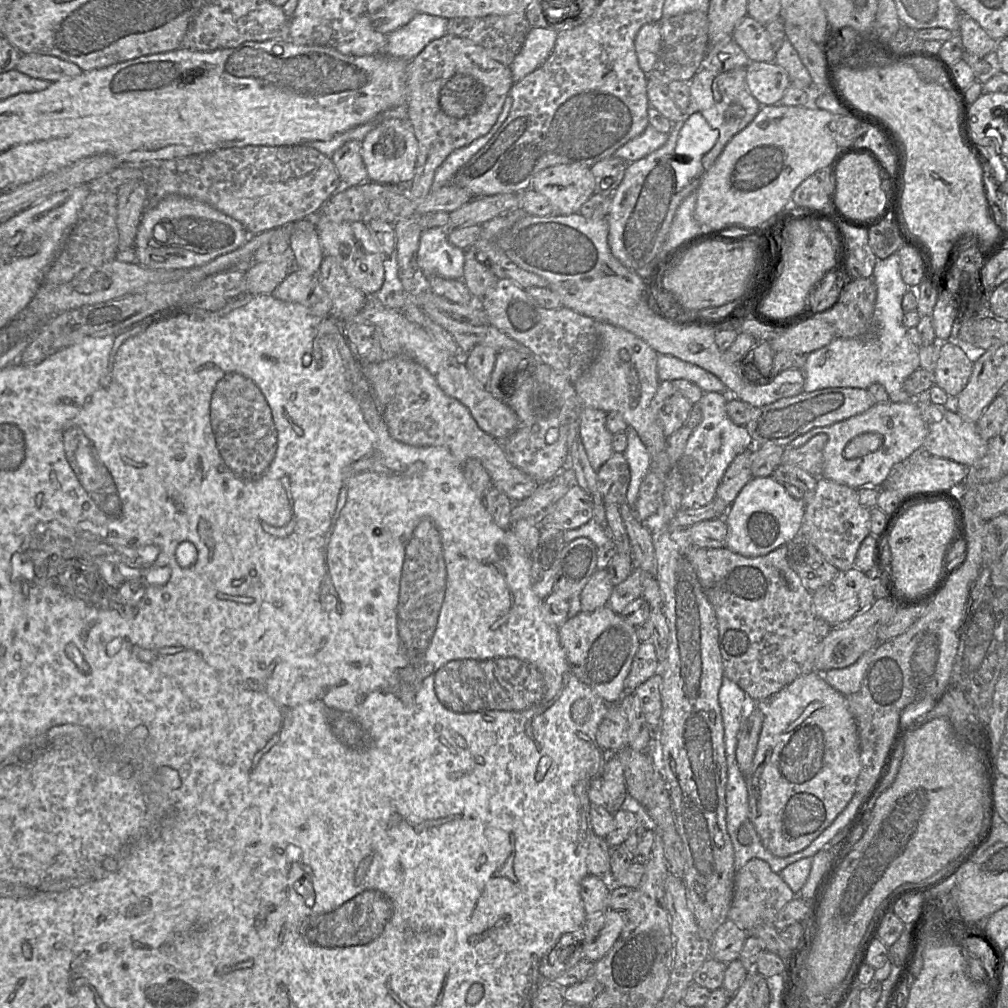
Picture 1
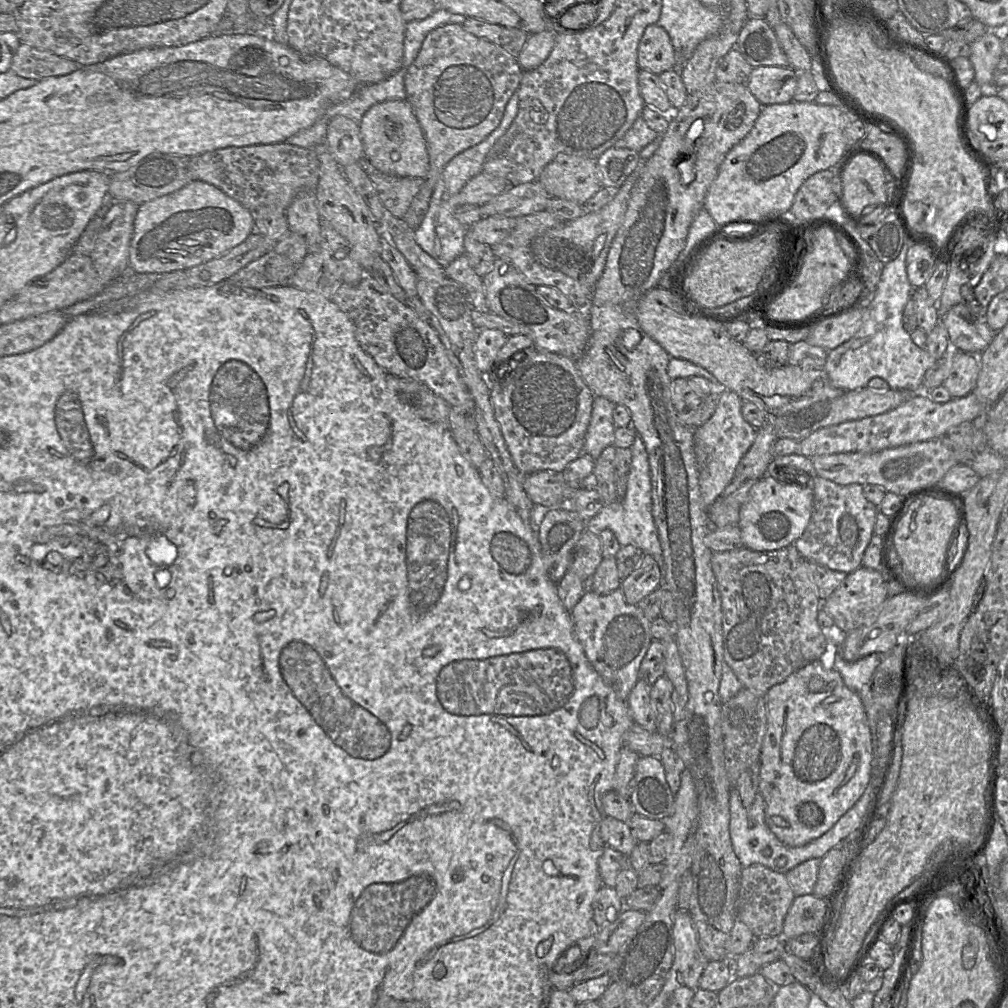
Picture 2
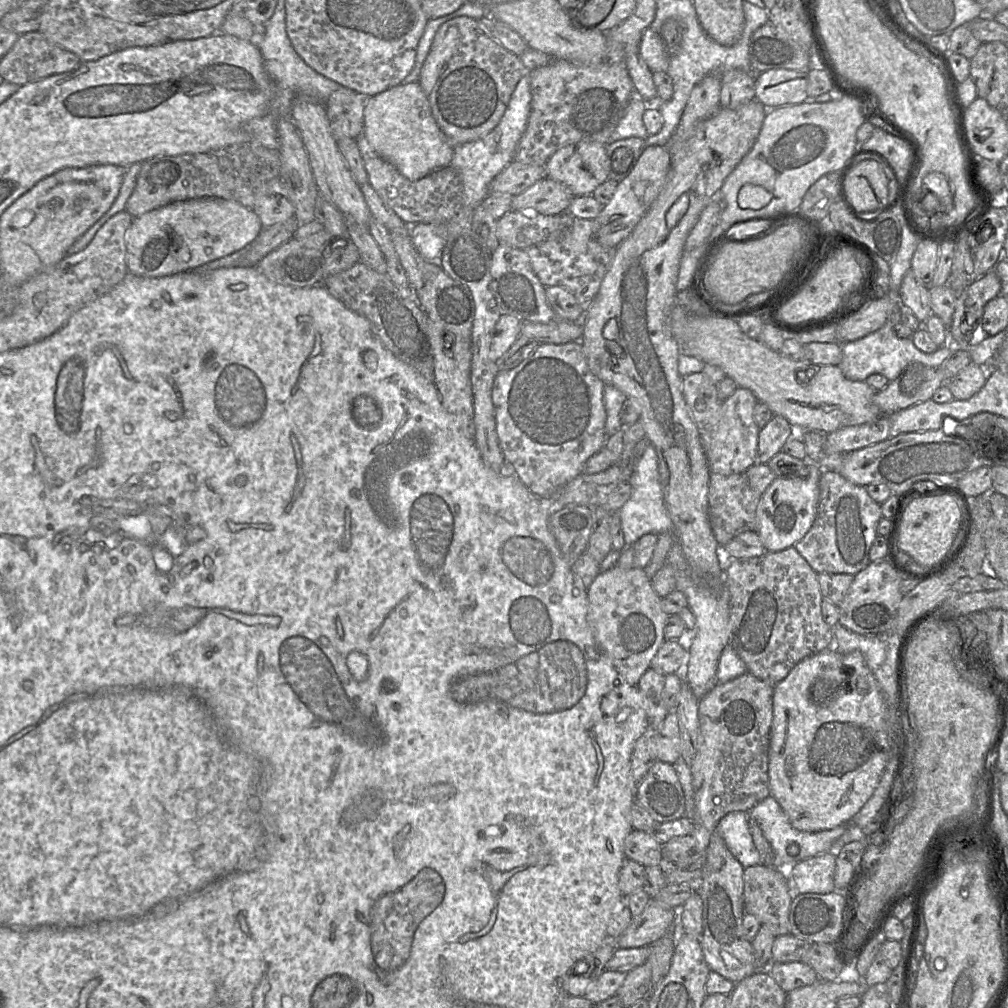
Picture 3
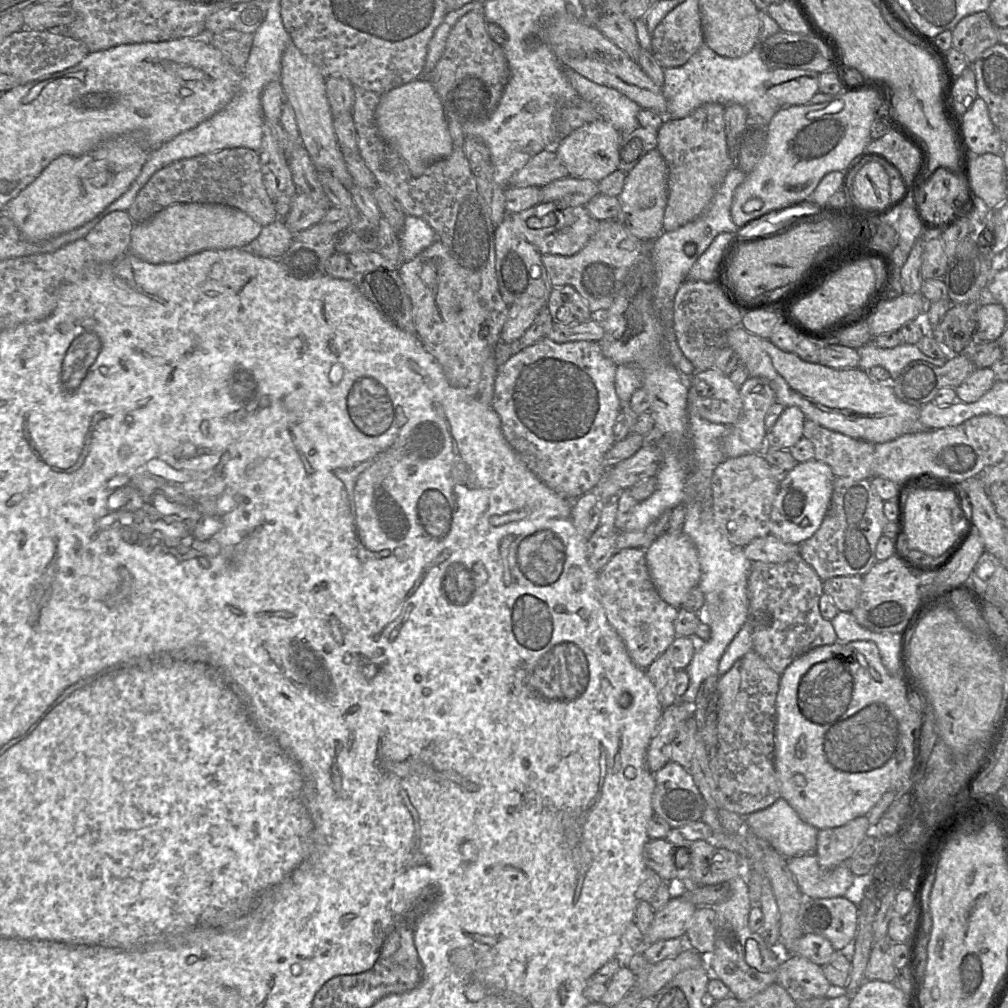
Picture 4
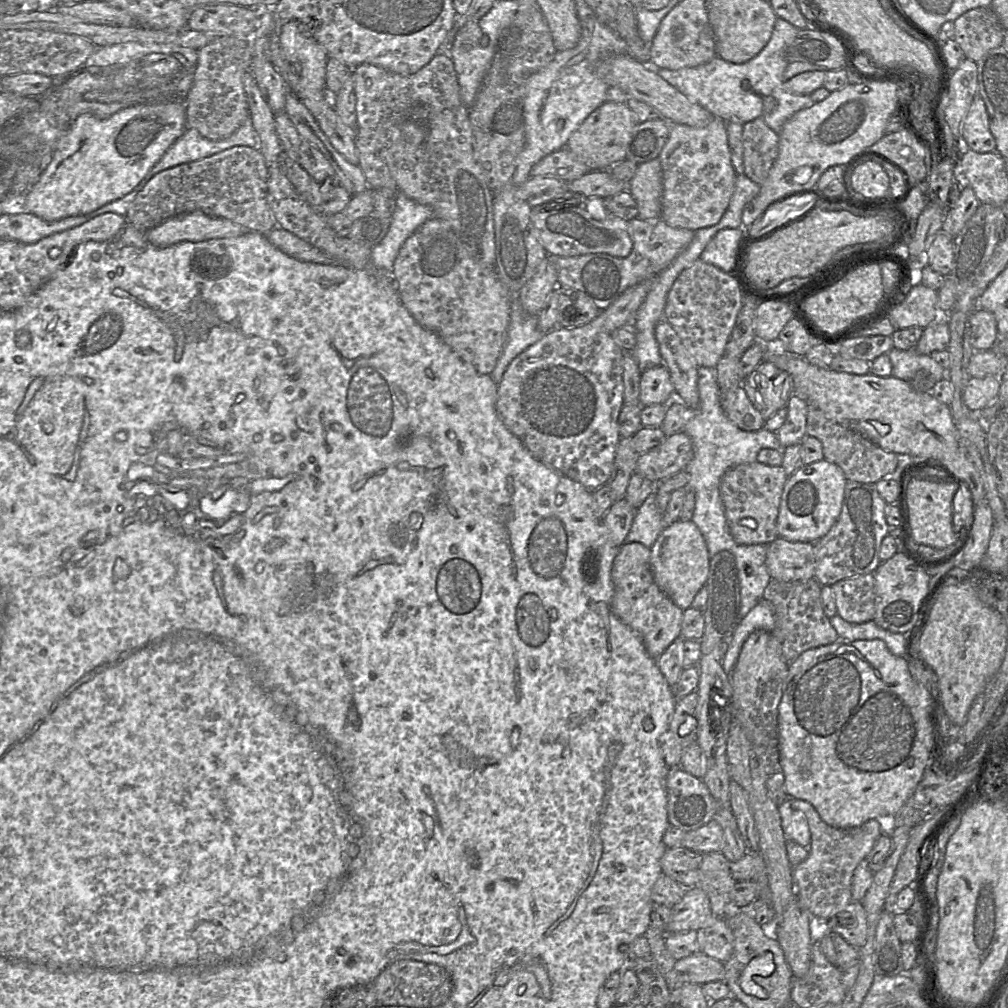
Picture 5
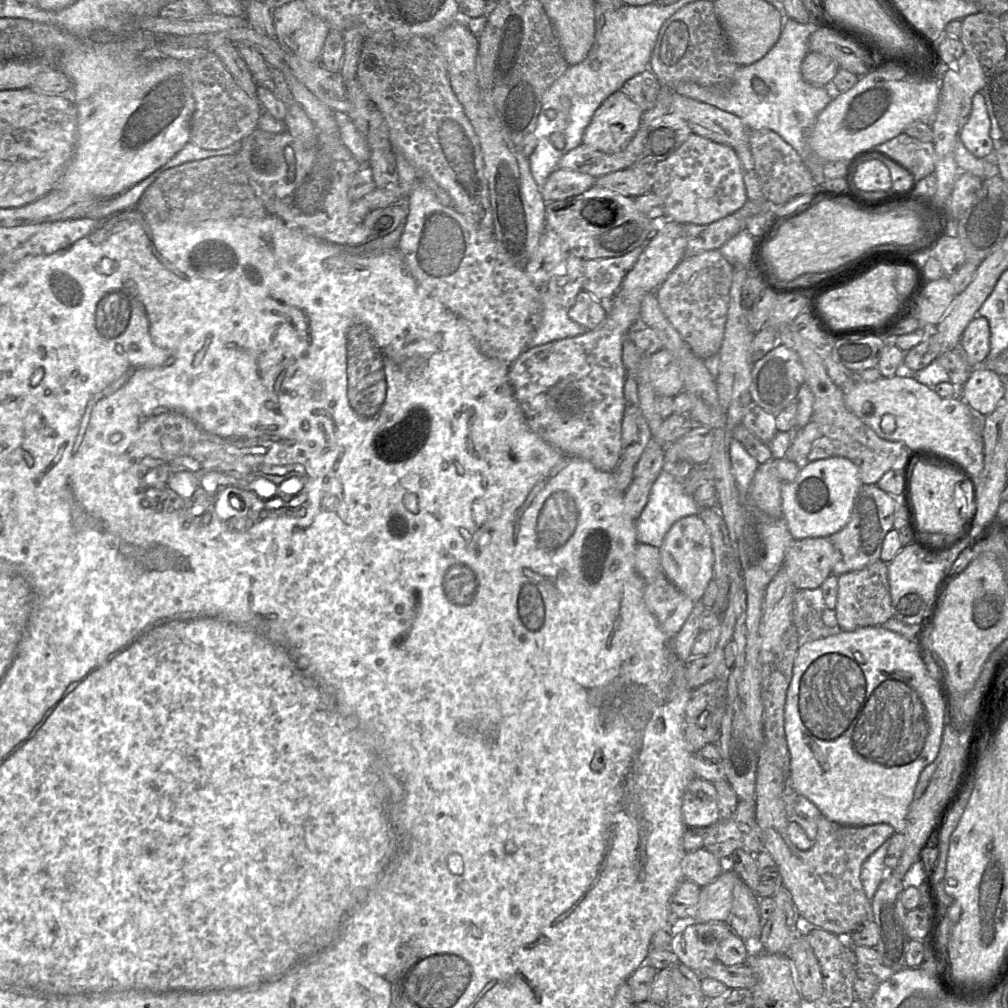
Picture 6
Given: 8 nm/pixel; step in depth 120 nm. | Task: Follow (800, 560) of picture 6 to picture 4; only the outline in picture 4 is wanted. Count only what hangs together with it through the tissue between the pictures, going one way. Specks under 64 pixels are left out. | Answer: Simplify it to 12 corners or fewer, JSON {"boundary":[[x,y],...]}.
{"boundary":[[772,534],[743,551],[751,562],[784,563],[800,556],[799,545]]}

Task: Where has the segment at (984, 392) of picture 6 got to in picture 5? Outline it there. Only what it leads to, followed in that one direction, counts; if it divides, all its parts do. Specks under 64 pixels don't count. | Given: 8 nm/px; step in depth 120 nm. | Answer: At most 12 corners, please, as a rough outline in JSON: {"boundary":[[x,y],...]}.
{"boundary":[[999,376],[971,377],[964,401],[971,410],[996,402]]}

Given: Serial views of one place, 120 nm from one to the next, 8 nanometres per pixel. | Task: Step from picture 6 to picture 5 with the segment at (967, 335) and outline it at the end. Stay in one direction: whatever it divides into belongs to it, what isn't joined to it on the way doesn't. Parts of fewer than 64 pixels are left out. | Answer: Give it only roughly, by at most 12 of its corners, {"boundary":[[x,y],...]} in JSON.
{"boundary":[[976,308],[970,316],[970,344],[993,349],[998,340],[994,314]]}

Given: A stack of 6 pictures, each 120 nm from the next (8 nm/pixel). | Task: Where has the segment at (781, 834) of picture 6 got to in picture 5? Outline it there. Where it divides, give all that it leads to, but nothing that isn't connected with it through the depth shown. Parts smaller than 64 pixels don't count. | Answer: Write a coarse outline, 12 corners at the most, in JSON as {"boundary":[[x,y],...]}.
{"boundary":[[807,801],[799,905],[821,924],[853,901],[854,871],[882,835],[872,819],[826,824]]}

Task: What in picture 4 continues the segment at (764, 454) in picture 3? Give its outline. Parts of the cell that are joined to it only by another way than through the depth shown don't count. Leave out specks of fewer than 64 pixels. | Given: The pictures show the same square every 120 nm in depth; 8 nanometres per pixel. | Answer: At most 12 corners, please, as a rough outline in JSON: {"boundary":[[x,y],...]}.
{"boundary":[[785,407],[766,431],[766,449],[789,450],[803,437],[805,416]]}

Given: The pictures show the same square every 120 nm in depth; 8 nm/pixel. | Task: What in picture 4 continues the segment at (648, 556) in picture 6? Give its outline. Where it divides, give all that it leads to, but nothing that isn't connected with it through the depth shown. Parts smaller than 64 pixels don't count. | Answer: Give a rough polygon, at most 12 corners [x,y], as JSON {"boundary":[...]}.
{"boundary":[[645,550],[617,551],[598,573],[607,620],[646,670],[676,638]]}

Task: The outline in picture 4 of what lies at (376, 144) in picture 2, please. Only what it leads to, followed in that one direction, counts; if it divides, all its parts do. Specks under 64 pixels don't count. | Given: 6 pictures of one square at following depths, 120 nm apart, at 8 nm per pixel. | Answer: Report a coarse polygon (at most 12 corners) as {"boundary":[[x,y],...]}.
{"boundary":[[430,81],[382,94],[381,137],[414,177],[453,150]]}

